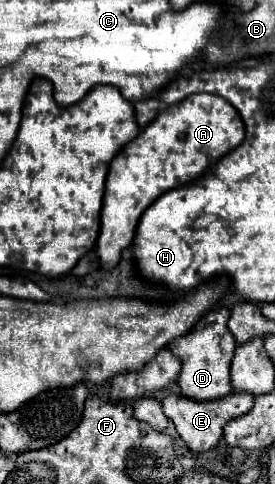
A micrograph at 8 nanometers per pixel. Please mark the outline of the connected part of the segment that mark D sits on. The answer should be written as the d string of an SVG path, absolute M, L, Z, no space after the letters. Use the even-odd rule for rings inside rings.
M226 307L212 311L212 323L200 321L188 335L174 339L168 349L182 361L178 385L188 399L222 399L232 391L230 363L236 351L236 339L228 329L230 311Z

